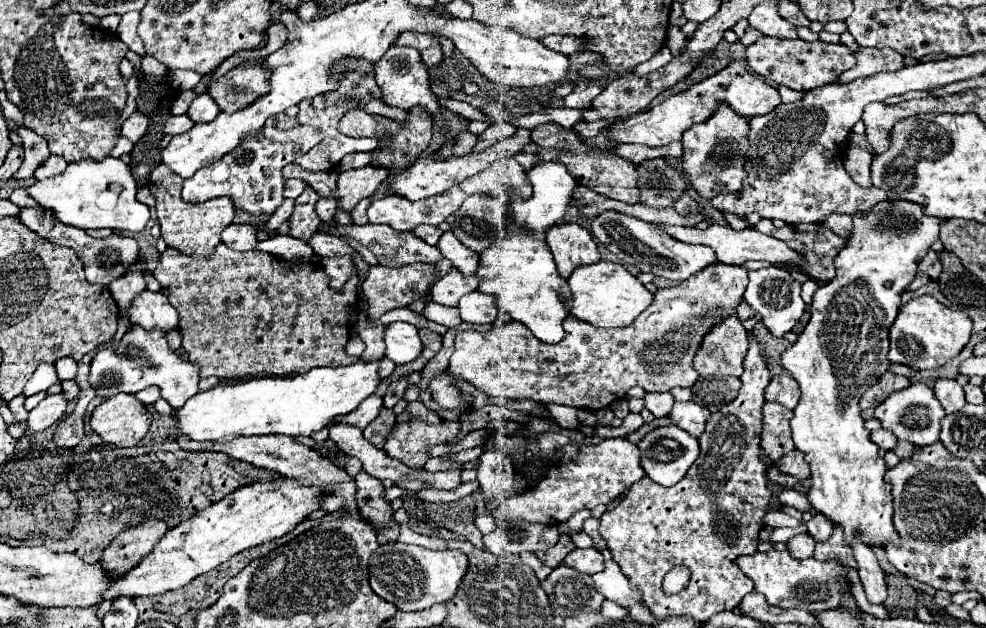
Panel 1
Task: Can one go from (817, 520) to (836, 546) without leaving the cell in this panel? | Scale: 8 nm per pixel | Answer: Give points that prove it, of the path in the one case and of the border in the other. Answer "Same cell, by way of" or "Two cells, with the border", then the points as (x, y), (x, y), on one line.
Two cells, with the border (816, 542), (826, 542), (826, 539), (829, 539), (833, 535), (835, 529), (834, 525)

